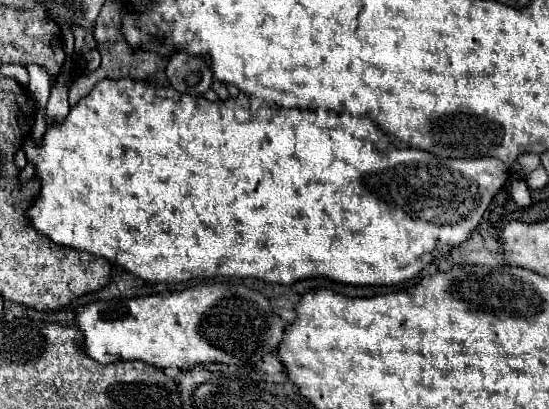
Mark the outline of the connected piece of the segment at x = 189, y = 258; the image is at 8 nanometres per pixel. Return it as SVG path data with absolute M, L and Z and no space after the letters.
M102 79L96 83L96 87L84 97L80 99L74 107L70 107L70 113L66 115L66 119L62 123L52 121L46 127L46 133L42 135L42 139L36 143L32 139L32 135L28 135L20 147L28 159L30 165L34 165L34 175L40 181L40 191L34 197L34 203L30 205L30 209L26 211L26 217L30 221L30 225L44 233L46 237L50 237L54 243L58 245L66 245L72 247L76 251L86 251L98 257L104 257L106 261L110 261L116 267L122 267L124 271L128 271L130 275L136 275L144 281L168 281L168 283L180 283L180 281L188 281L192 277L256 277L262 281L272 281L272 283L284 283L290 285L298 279L306 279L306 277L328 277L340 283L350 283L350 285L394 285L400 281L408 281L412 277L416 277L426 265L434 263L434 259L438 259L440 255L446 255L450 251L450 247L466 241L470 237L470 231L476 229L476 225L480 223L484 211L488 209L492 197L496 195L496 191L506 183L508 179L508 167L494 157L482 157L482 159L438 159L436 155L430 155L426 151L418 151L418 149L396 149L378 129L376 125L368 119L368 117L352 117L350 113L334 113L334 111L324 111L324 109L284 109L278 107L276 103L270 101L262 101L256 97L248 97L248 95L238 95L238 97L230 97L226 101L226 107L222 105L220 109L206 113L192 97L188 95L180 95L178 91L174 91L172 87L154 87L150 83L144 81L130 81L130 79L120 79L120 81L112 81L112 79Z

